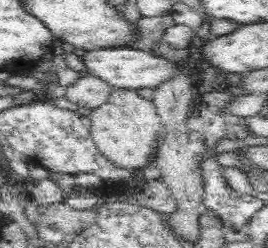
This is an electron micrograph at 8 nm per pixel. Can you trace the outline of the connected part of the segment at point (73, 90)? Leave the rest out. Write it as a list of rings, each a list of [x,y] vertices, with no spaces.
[[[92,76],[79,77],[65,90],[65,100],[75,104],[78,108],[97,108],[104,103],[106,96],[112,89],[103,81]]]

